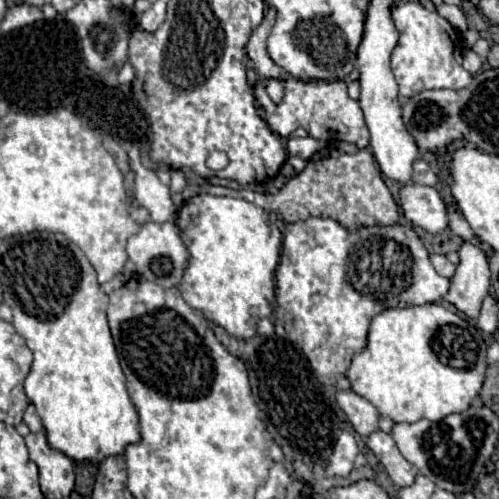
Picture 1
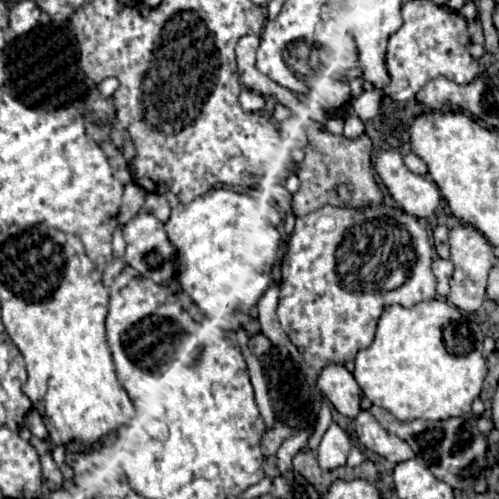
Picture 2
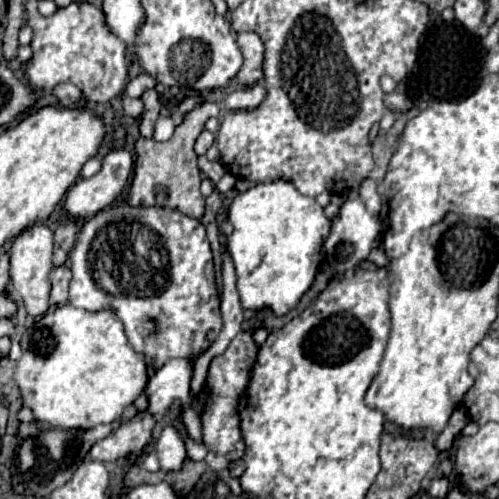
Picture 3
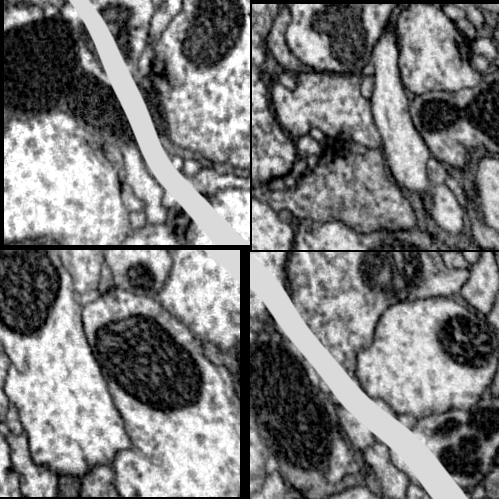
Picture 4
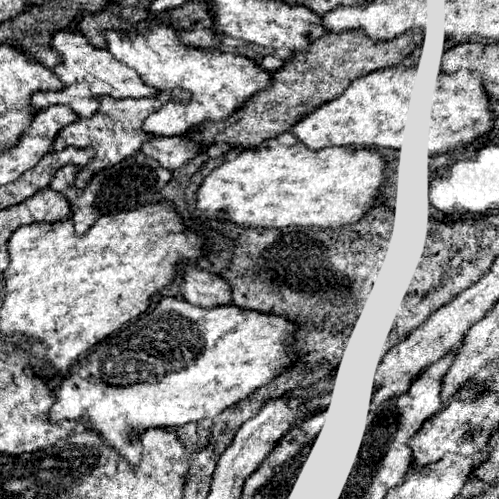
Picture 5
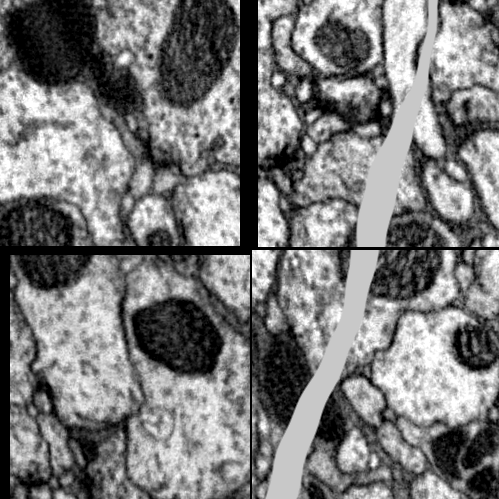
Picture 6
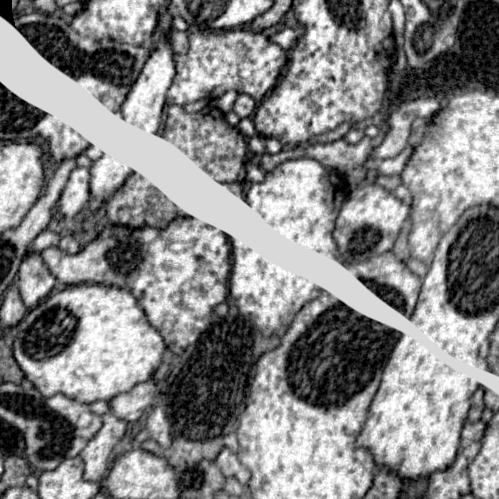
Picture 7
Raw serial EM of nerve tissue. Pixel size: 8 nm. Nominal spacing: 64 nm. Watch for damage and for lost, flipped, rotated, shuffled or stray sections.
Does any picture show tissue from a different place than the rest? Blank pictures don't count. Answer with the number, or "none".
5

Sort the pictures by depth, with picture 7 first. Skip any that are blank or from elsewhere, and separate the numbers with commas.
7, 4, 1, 6, 2, 3

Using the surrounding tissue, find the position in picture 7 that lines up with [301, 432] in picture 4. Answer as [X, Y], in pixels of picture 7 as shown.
[202, 400]

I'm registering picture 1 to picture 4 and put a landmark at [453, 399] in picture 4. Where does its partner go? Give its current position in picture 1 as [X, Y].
[442, 405]

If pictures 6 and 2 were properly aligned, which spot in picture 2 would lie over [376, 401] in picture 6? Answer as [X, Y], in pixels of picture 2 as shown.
[359, 396]

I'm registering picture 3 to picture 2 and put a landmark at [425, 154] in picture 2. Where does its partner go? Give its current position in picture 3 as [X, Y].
[76, 159]

